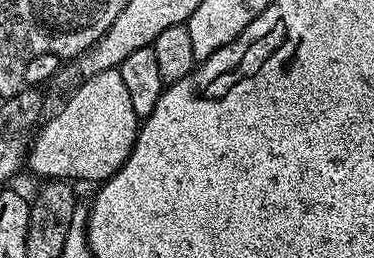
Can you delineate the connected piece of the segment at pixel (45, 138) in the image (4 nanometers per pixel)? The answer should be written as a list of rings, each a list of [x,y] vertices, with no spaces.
[[[109,69],[108,71],[100,71],[99,74],[85,78],[75,89],[77,89],[70,97],[70,99],[63,105],[62,109],[49,120],[47,118],[35,132],[34,141],[31,140],[28,152],[27,152],[27,166],[38,175],[44,177],[42,179],[53,180],[69,180],[69,181],[95,181],[95,183],[101,183],[106,181],[112,176],[119,168],[127,161],[128,155],[131,153],[131,148],[135,143],[137,132],[140,128],[140,119],[135,115],[135,111],[132,110],[131,99],[128,96],[128,89],[124,86],[124,79],[121,70]]]

